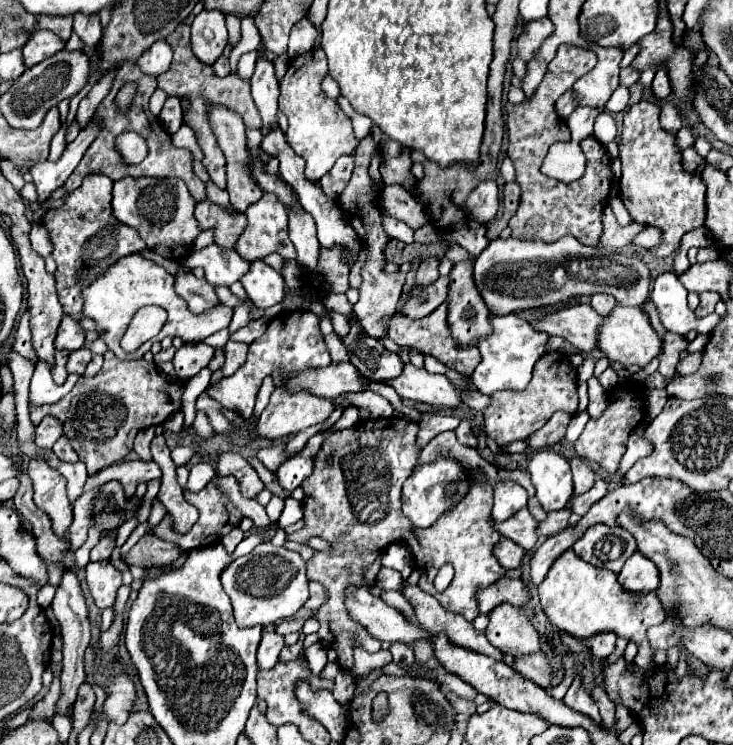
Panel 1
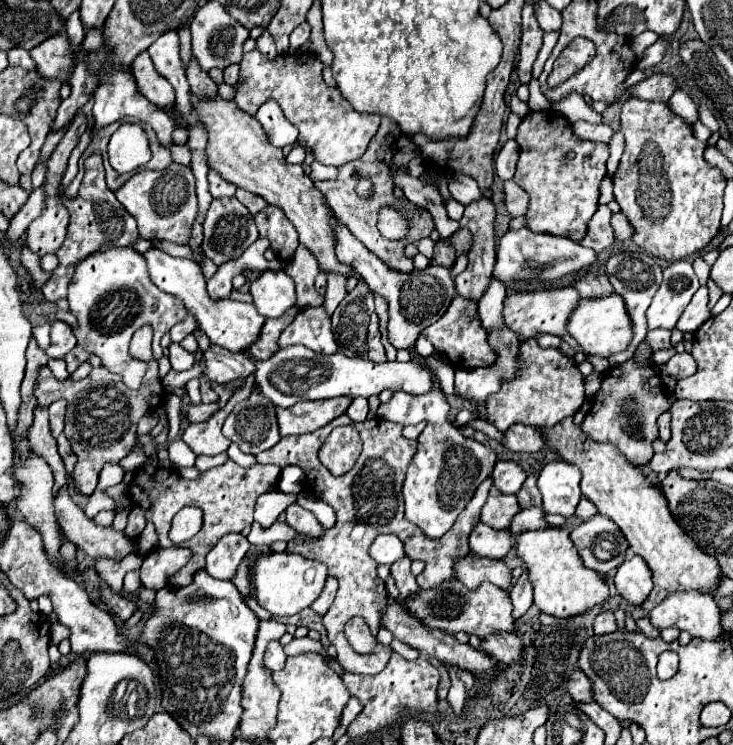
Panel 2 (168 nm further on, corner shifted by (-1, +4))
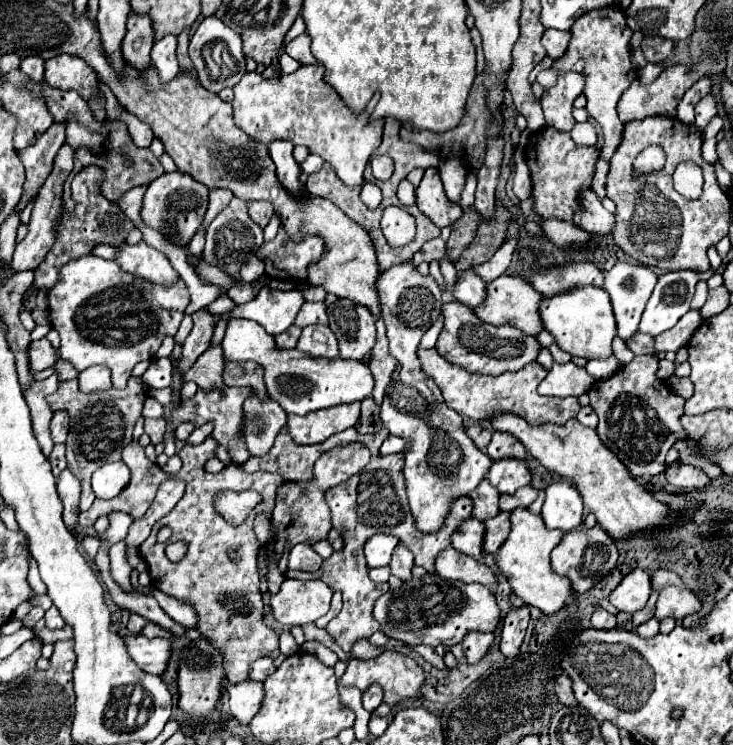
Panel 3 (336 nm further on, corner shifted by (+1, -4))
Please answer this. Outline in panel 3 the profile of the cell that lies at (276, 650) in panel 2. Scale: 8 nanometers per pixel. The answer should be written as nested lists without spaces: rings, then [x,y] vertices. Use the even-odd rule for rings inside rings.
[[[261,657],[253,661],[249,667],[249,677],[255,681],[265,681],[271,673],[275,673],[275,667],[273,667],[273,659],[269,657]]]

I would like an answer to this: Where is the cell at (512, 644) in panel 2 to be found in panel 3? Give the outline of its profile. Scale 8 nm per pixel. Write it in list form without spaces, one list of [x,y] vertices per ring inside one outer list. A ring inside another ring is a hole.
[[[473,631],[467,633],[465,639],[461,641],[467,663],[477,663],[493,645],[493,633],[481,633],[481,631]]]

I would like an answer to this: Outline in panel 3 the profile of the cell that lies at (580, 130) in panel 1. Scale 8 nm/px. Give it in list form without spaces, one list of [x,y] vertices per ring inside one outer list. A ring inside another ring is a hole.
[[[575,123],[575,127],[571,129],[571,137],[577,145],[595,145],[597,141],[597,133],[591,123]]]

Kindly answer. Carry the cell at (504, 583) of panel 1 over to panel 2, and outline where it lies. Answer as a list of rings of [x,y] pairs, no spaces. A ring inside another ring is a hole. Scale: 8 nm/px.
[[[469,555],[469,559],[461,559],[461,563],[457,563],[457,579],[471,591],[475,591],[483,581],[489,581],[503,591],[513,585],[511,571],[503,561],[477,555]]]

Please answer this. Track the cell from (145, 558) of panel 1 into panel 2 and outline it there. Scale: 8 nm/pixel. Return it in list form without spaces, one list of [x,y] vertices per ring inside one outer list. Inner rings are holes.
[[[63,487],[55,497],[55,513],[65,537],[81,547],[89,557],[107,557],[123,559],[129,553],[135,553],[135,541],[125,537],[111,527],[97,527],[69,497],[67,487]]]

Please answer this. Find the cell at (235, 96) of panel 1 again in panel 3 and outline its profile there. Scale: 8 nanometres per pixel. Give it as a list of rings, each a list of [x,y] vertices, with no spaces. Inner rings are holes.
[[[213,189],[213,191],[209,193],[209,209],[207,209],[205,219],[203,219],[203,227],[205,227],[205,229],[207,229],[209,223],[229,205],[231,197],[233,197],[233,193],[227,191],[227,189]]]

